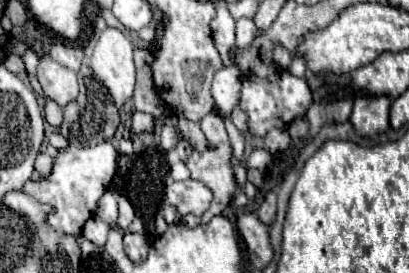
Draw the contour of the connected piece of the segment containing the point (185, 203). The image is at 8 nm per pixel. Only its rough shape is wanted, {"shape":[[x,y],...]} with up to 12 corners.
{"shape":[[193,179],[171,183],[167,201],[179,215],[203,215],[211,189]]}

